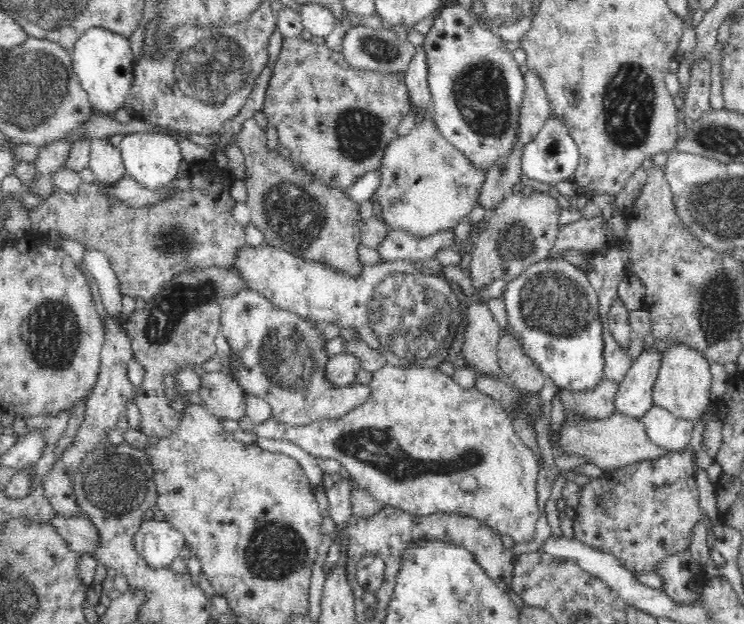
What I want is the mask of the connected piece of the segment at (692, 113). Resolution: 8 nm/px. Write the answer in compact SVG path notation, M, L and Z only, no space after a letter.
M708 59L693 60L690 66L690 86L686 92L684 100L685 114L692 121L698 120L702 112L711 108L710 88L711 88L711 65Z

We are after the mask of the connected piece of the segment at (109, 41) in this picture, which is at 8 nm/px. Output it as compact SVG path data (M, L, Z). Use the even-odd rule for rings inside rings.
M90 28L72 45L72 70L79 78L82 90L86 91L91 112L98 115L113 116L124 106L129 97L134 80L134 55L130 43L124 36L115 35L106 28Z

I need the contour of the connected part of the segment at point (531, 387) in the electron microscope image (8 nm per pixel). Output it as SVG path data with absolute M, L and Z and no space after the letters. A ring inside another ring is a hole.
M503 332L497 354L502 373L517 388L535 392L542 390L543 386L549 383L539 366L523 351L516 335Z

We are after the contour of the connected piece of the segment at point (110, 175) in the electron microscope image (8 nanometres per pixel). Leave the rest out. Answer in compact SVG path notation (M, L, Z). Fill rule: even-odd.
M96 139L91 142L89 166L100 186L116 187L122 178L126 178L121 151L108 140Z

